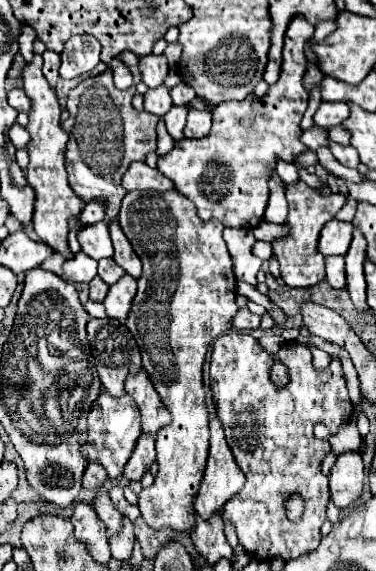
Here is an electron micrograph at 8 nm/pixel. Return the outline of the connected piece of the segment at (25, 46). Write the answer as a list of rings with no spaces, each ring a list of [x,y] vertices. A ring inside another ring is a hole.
[[[21,22],[21,34],[18,37],[19,53],[29,63],[34,57],[33,42],[36,38],[36,33],[30,25]]]

